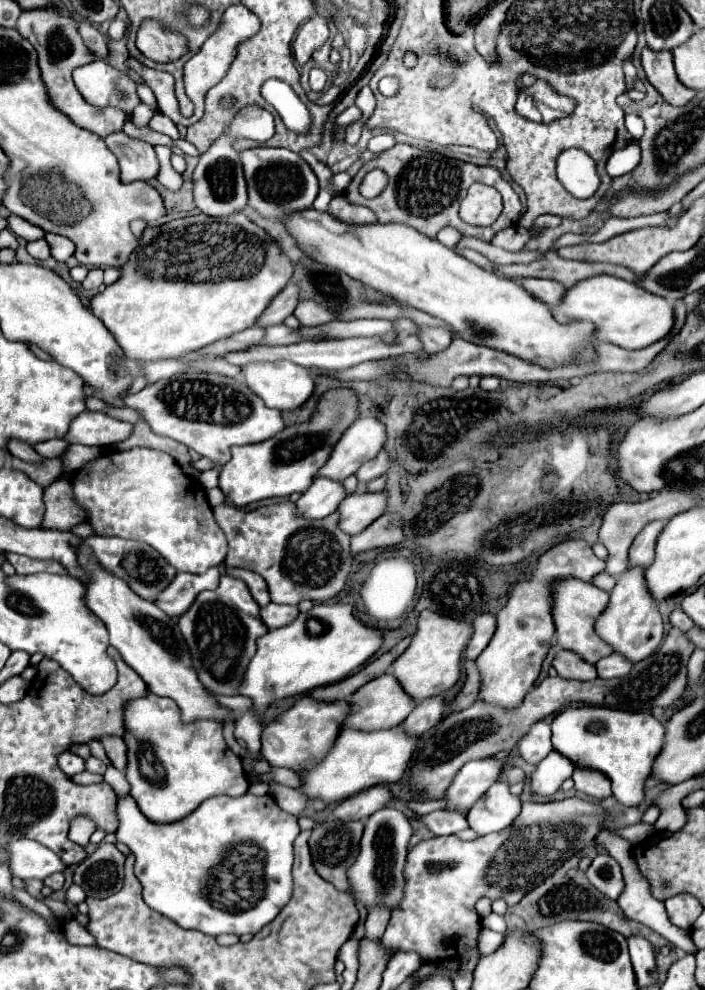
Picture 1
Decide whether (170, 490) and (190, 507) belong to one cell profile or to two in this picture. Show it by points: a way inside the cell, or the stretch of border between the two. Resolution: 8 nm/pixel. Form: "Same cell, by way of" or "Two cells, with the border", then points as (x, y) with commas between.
Same cell, by way of (181, 498)

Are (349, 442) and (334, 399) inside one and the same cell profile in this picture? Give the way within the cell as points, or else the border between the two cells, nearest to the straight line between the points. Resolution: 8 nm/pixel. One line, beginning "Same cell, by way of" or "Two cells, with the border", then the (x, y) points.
Two cells, with the border (314, 479), (315, 474), (325, 464), (326, 459), (329, 459), (331, 450), (339, 441), (342, 433), (351, 424), (356, 423), (358, 417), (362, 415)

